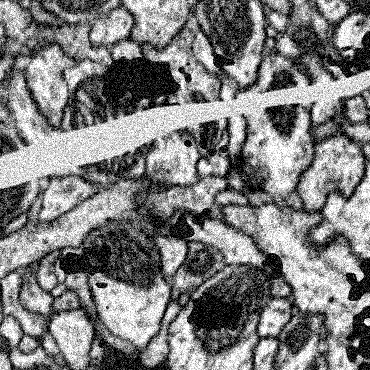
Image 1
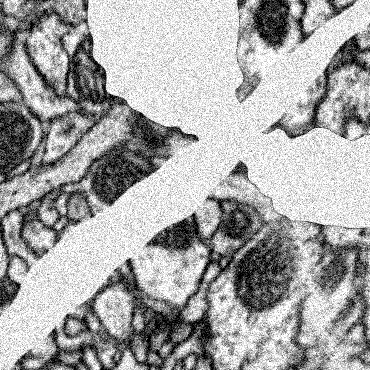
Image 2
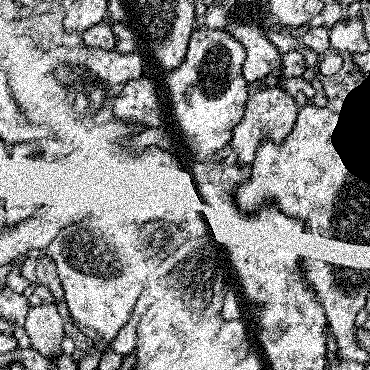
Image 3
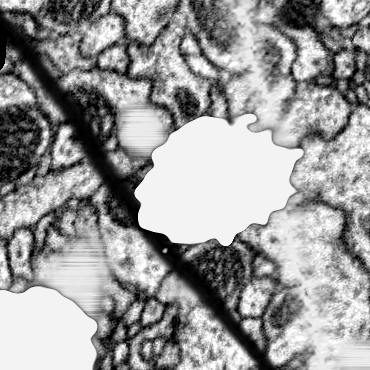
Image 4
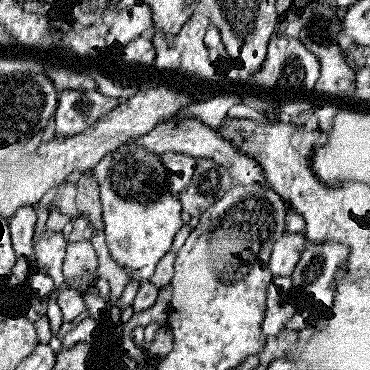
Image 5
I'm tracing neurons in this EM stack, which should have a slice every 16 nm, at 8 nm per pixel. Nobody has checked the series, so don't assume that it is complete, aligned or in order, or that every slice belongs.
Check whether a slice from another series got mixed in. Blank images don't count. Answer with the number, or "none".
none

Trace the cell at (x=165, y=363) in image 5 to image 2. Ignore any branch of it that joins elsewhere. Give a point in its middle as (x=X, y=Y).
(x=254, y=298)

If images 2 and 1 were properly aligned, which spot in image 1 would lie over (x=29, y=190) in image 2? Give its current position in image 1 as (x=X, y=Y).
(x=26, y=249)

